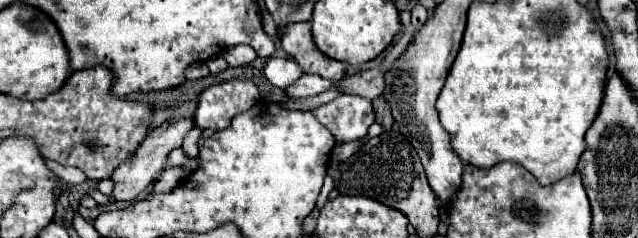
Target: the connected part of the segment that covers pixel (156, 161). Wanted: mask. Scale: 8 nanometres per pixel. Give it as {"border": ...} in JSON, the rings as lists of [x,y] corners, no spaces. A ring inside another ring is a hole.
{"border":[[[179,118],[179,120],[171,120],[155,130],[151,130],[147,134],[147,138],[141,142],[141,146],[135,150],[133,156],[127,158],[127,162],[123,162],[121,166],[117,166],[117,170],[113,172],[111,180],[115,184],[113,188],[113,194],[111,194],[111,200],[113,202],[119,202],[119,200],[135,200],[139,196],[139,192],[143,192],[149,182],[157,180],[157,176],[163,172],[165,164],[167,164],[167,154],[173,150],[173,148],[179,148],[181,142],[183,142],[183,136],[193,128],[191,120],[185,120],[185,118]]]}

